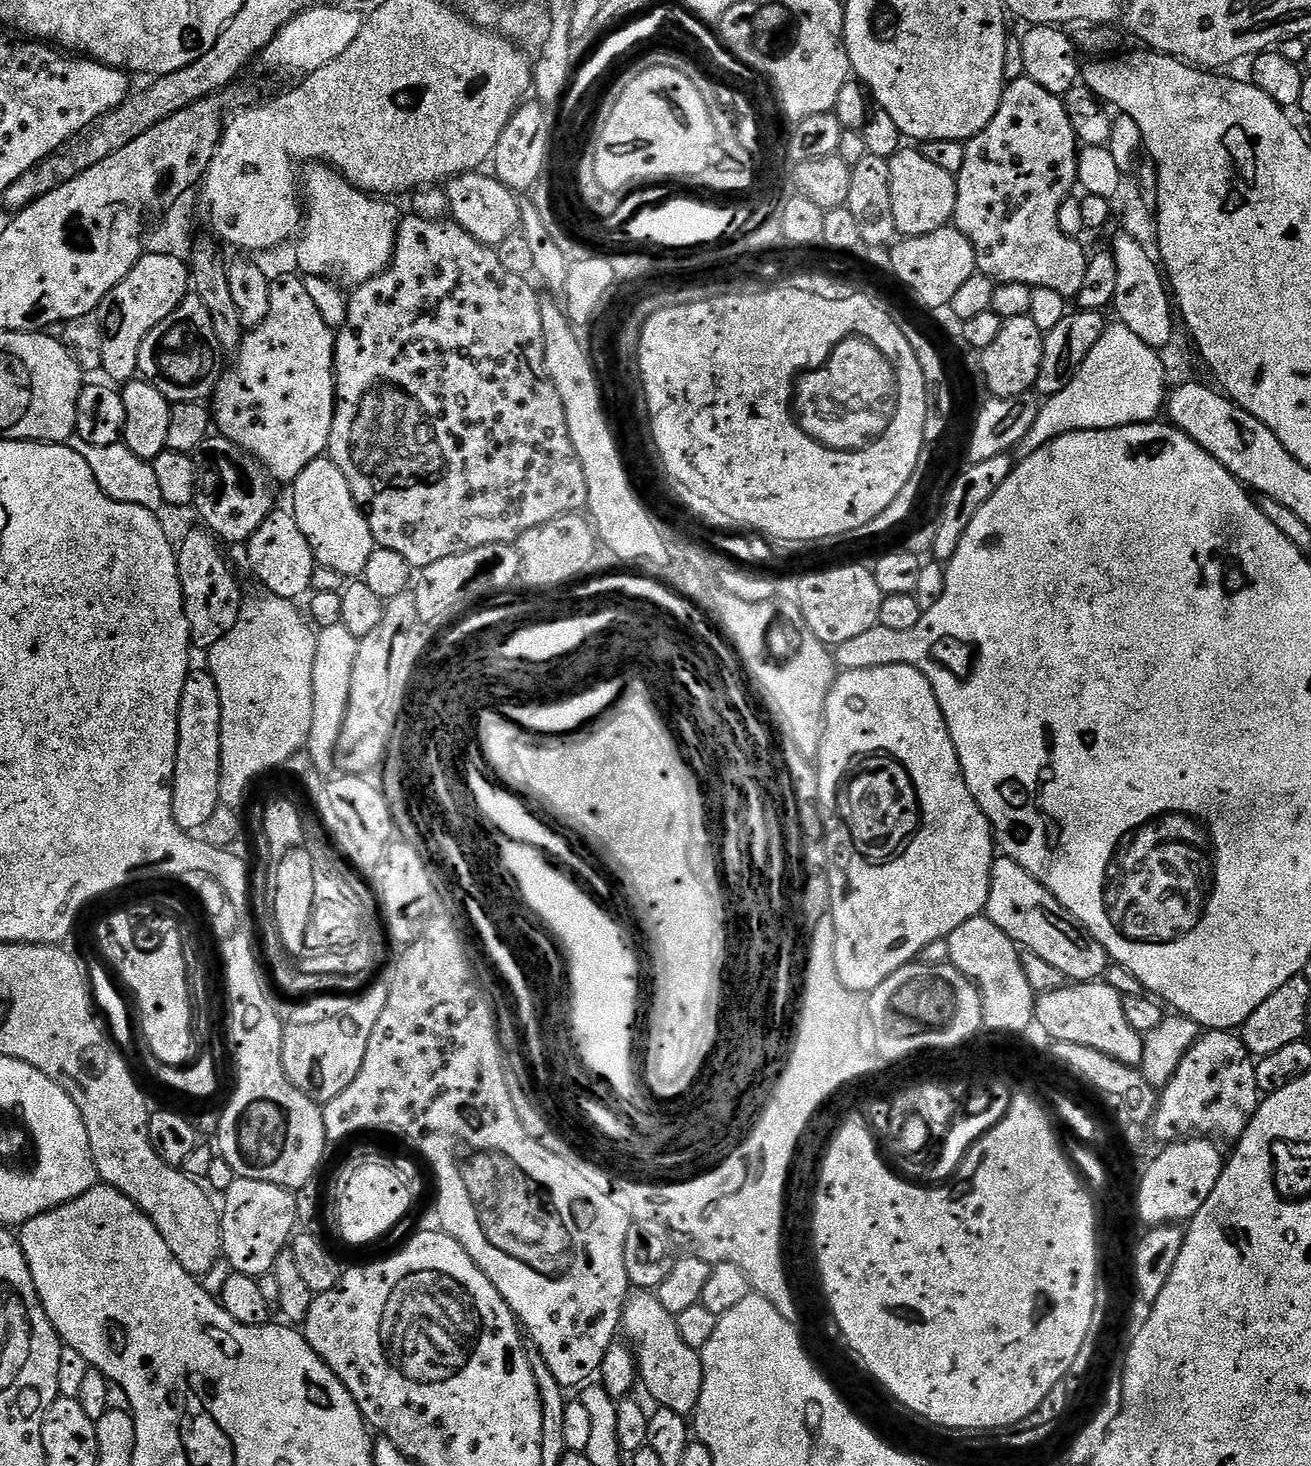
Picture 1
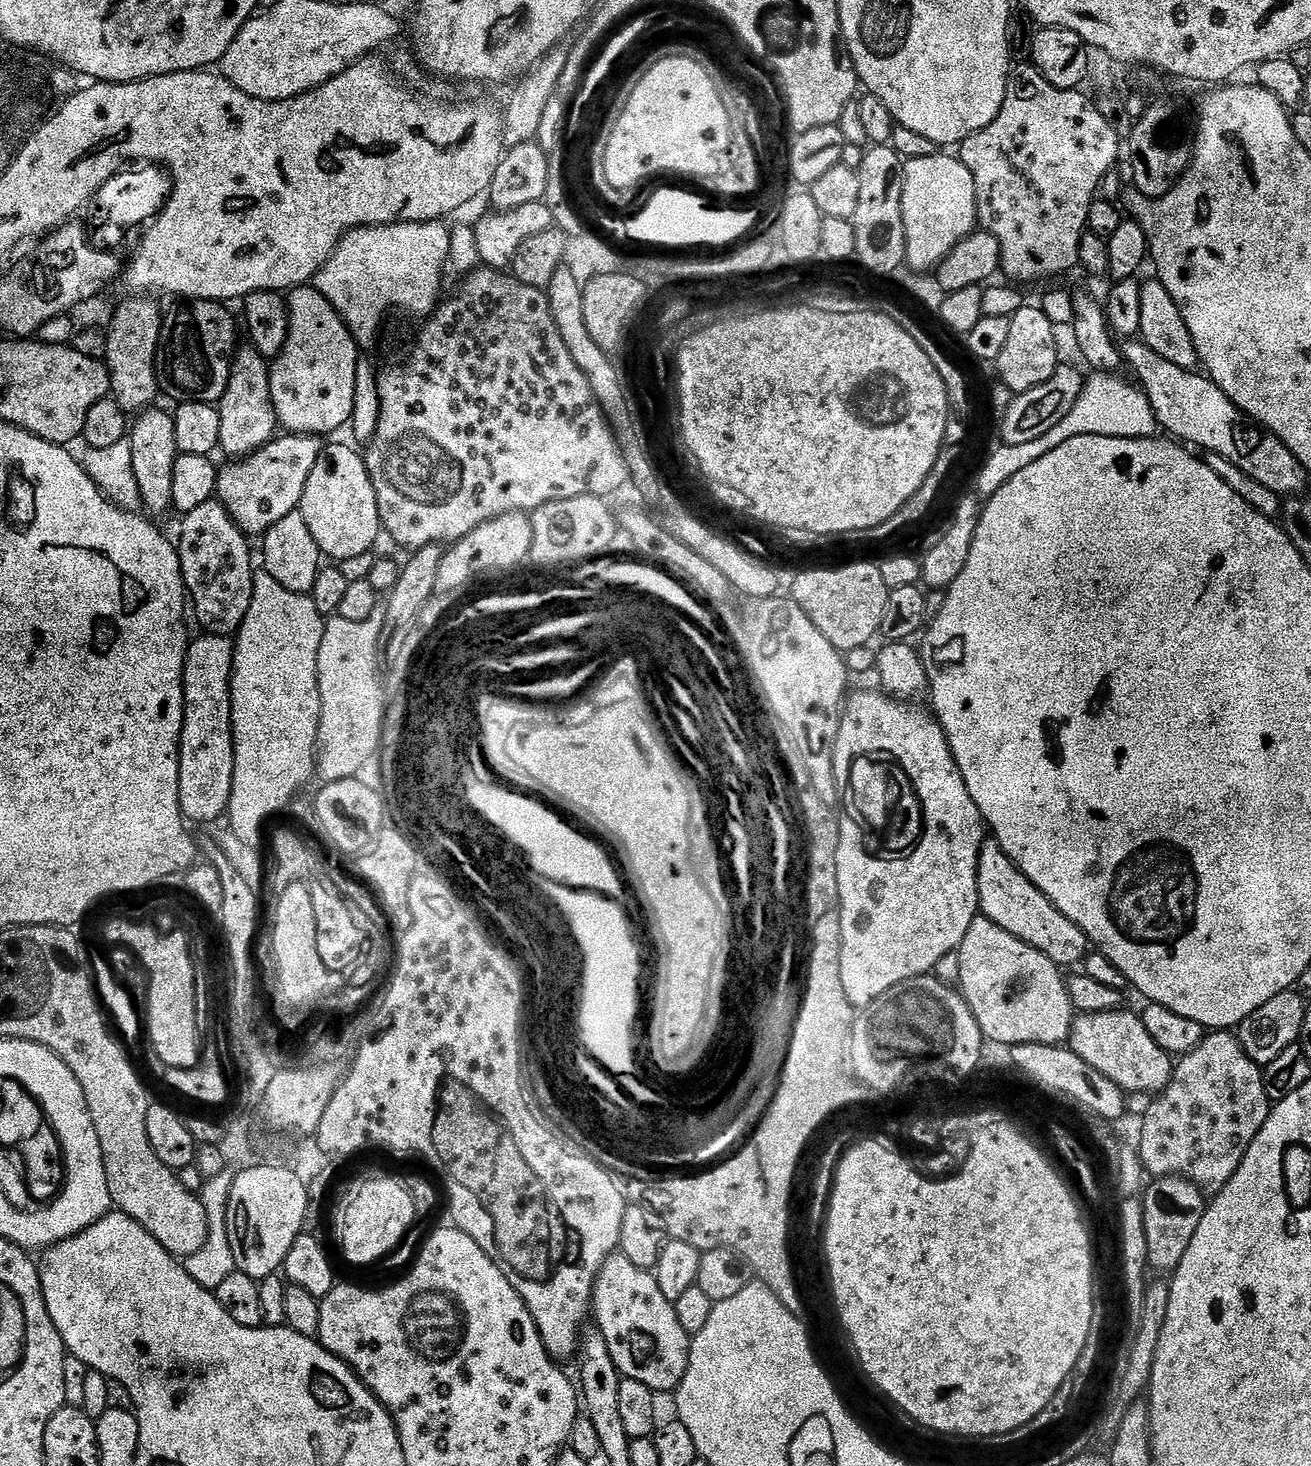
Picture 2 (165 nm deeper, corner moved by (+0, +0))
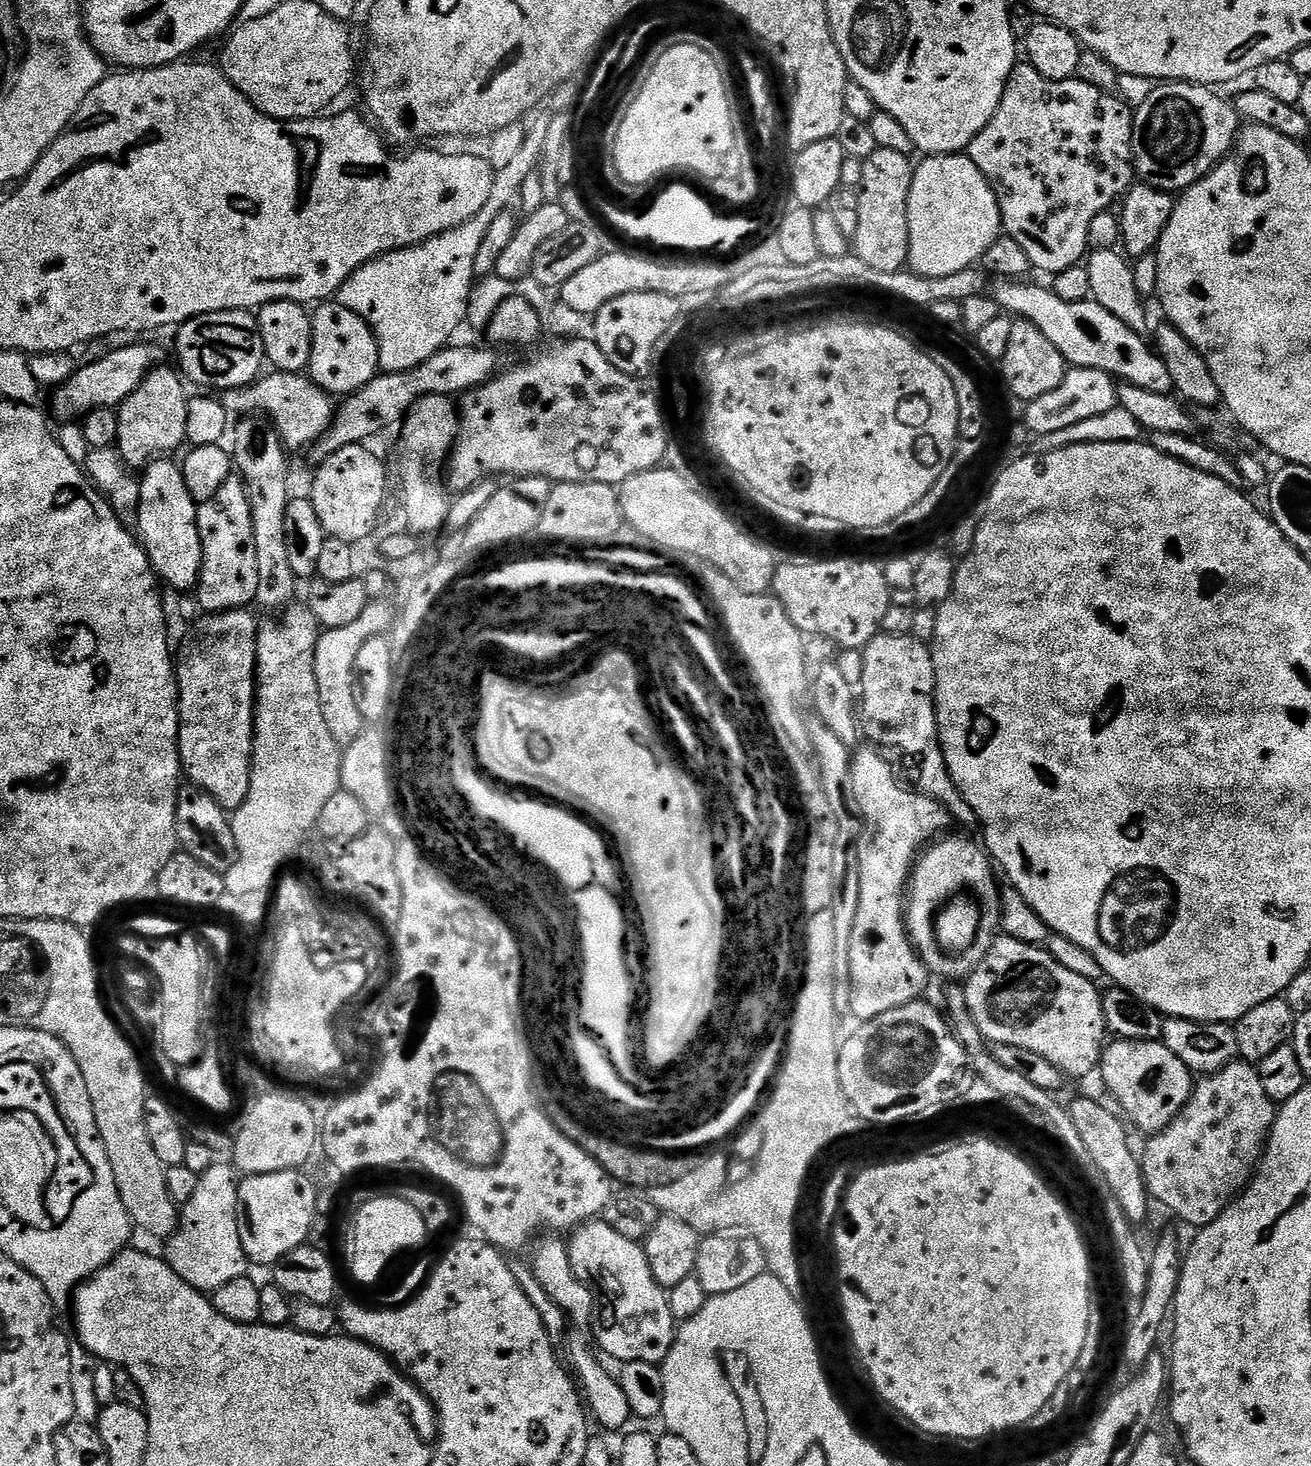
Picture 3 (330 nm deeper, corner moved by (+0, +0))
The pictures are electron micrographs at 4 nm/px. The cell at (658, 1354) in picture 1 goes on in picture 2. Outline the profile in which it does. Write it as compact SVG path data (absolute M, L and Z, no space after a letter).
M622 1254L609 1256L592 1287L591 1315L623 1379L642 1382L657 1394L675 1393L686 1378L692 1342L678 1322L675 1303L662 1294L649 1269L634 1266Z

